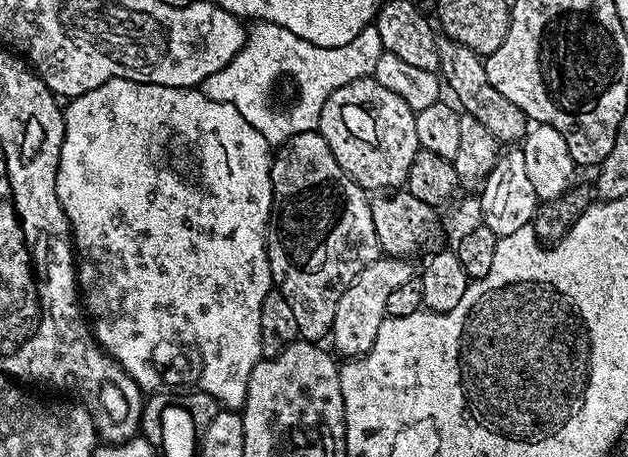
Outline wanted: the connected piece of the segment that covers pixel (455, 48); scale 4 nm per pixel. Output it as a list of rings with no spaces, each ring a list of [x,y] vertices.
[[[444,36],[438,37],[437,47],[441,61],[439,74],[444,85],[448,89],[449,86],[453,89],[453,94],[457,97],[456,105],[464,113],[475,116],[475,120],[479,120],[479,124],[483,124],[483,128],[487,128],[487,132],[491,132],[491,136],[495,136],[498,143],[520,143],[527,133],[525,113],[515,104],[511,104],[511,100],[507,100],[507,96],[503,96],[503,92],[491,88],[482,55],[471,52],[471,48],[466,48],[463,44]]]

